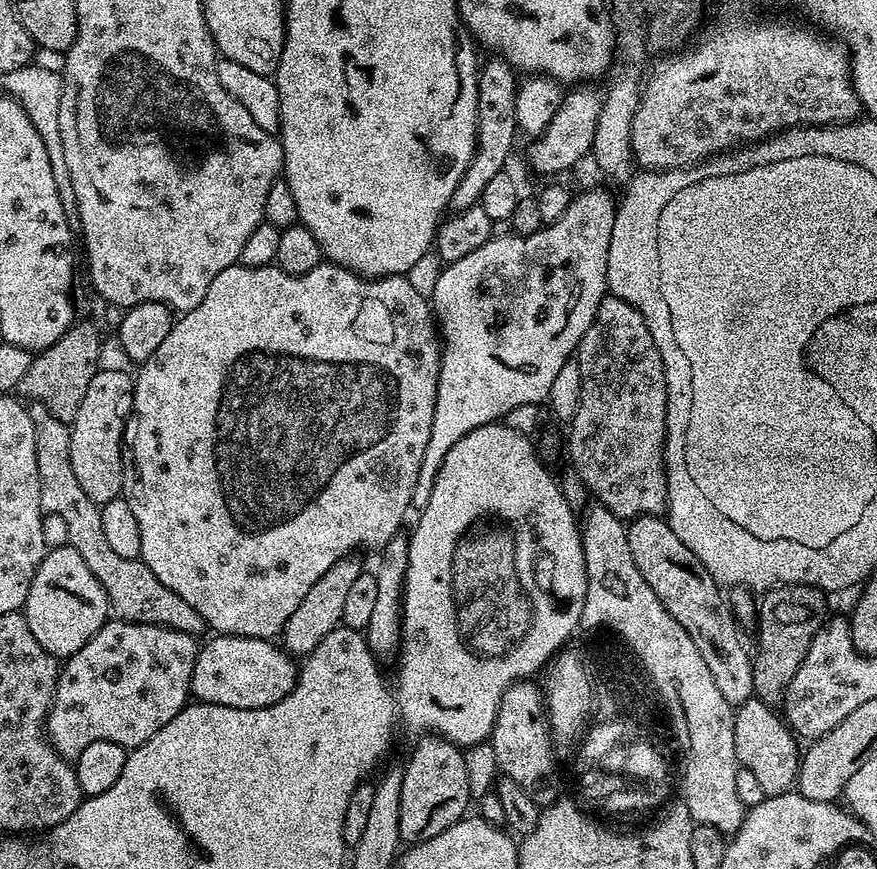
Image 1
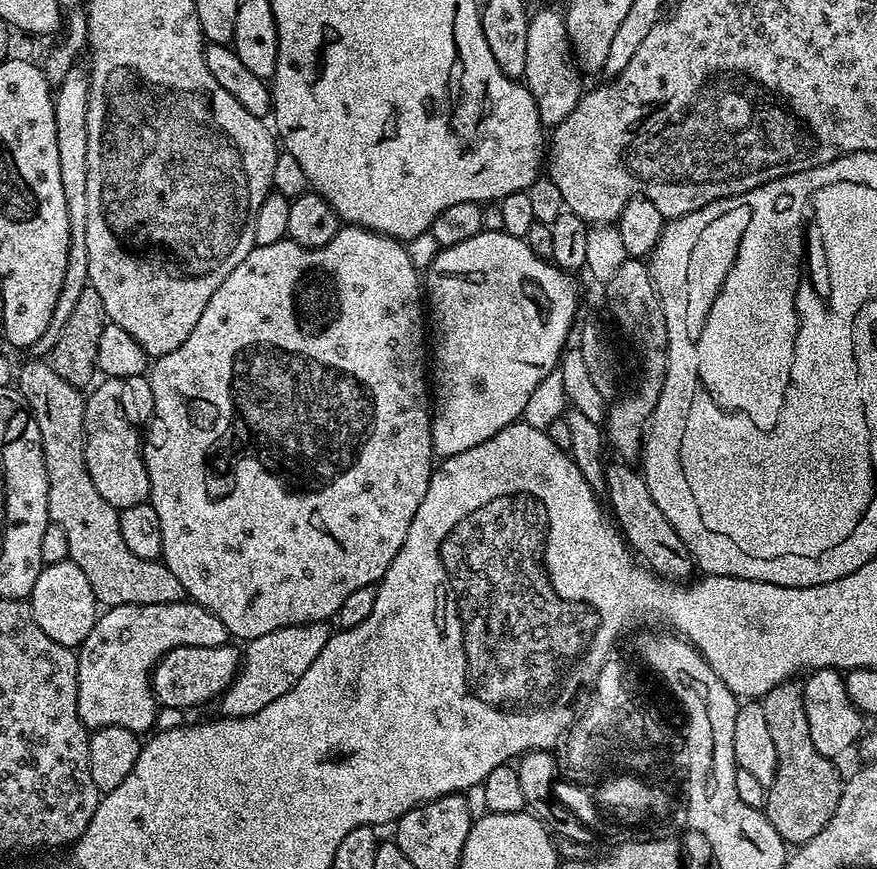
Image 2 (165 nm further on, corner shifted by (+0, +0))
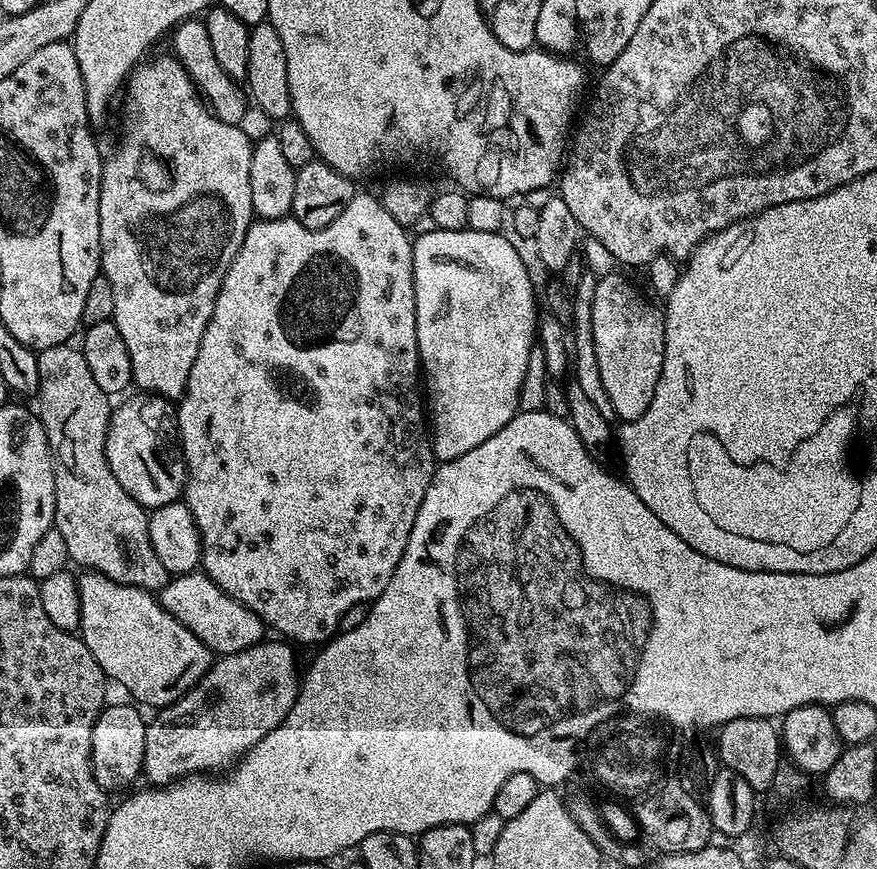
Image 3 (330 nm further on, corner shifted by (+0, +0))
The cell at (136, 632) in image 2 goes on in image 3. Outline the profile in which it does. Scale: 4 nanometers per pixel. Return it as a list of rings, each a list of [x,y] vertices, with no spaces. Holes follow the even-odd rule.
[[[197,570],[181,576],[172,576],[168,585],[158,593],[160,605],[163,606],[190,634],[194,634],[206,647],[213,650],[246,650],[250,646],[261,643],[266,636],[266,626],[242,602],[230,598],[216,583],[203,572]]]

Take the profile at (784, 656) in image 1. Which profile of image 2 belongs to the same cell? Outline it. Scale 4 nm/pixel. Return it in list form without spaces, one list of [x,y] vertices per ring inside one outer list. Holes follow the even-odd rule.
[[[800,682],[780,684],[762,697],[762,711],[770,729],[770,738],[778,754],[774,782],[762,809],[778,830],[778,834],[792,846],[799,846],[814,838],[830,822],[838,806],[842,775],[829,757],[818,754],[814,738],[810,738],[810,722],[806,722],[804,685]]]

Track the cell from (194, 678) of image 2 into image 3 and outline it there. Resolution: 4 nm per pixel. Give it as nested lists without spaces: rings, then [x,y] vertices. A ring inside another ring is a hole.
[[[85,571],[83,575],[76,581],[80,595],[78,635],[94,654],[94,662],[102,666],[105,677],[117,680],[137,705],[151,710],[167,708],[206,675],[214,663],[213,649],[190,634],[153,593],[116,584],[100,572]]]

